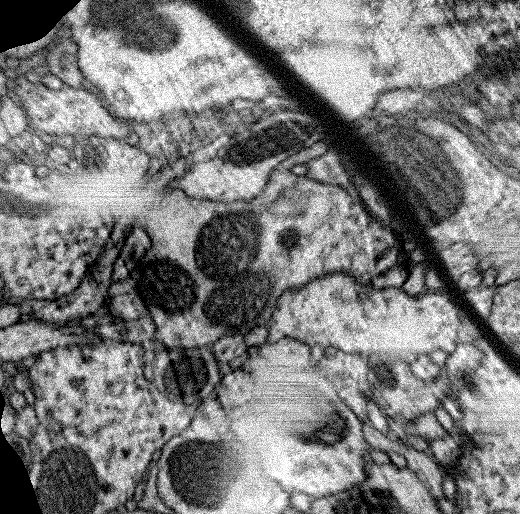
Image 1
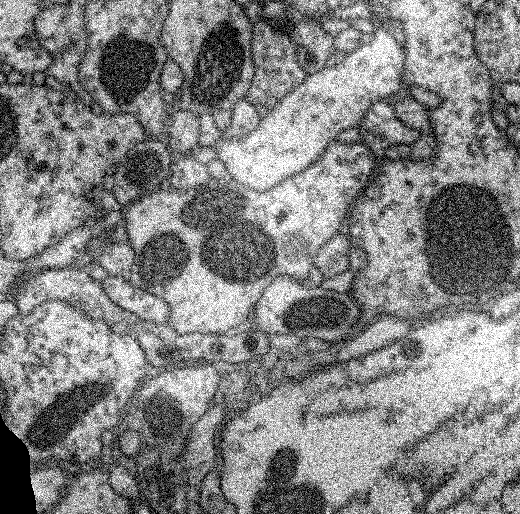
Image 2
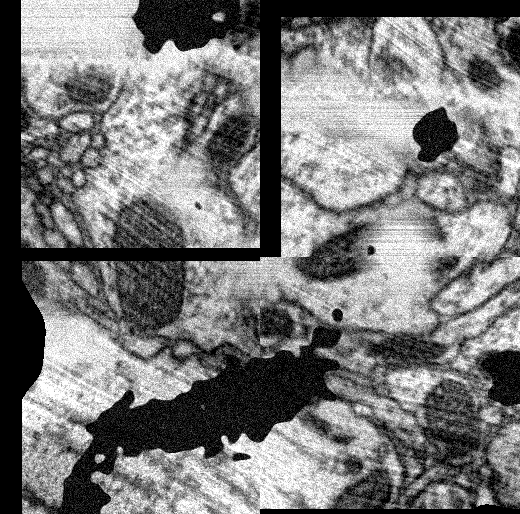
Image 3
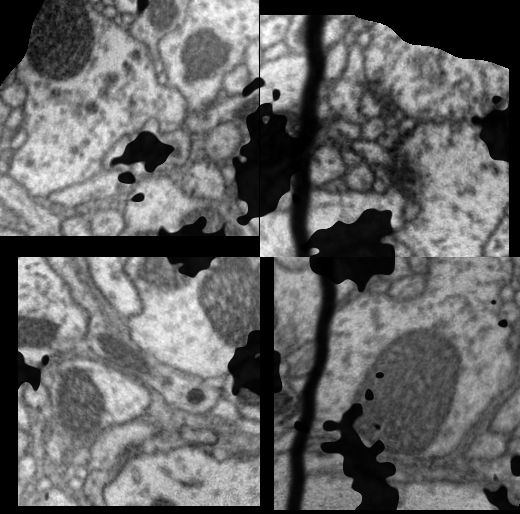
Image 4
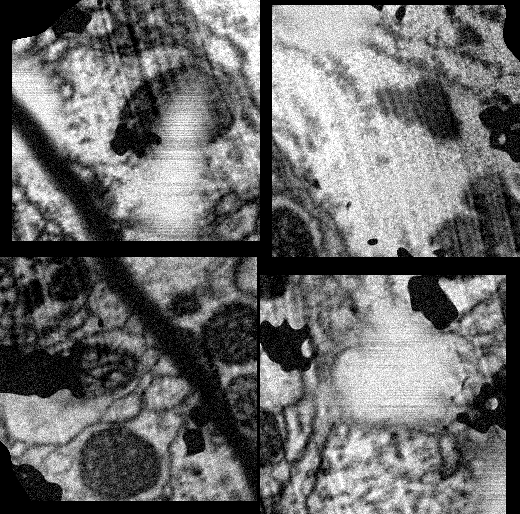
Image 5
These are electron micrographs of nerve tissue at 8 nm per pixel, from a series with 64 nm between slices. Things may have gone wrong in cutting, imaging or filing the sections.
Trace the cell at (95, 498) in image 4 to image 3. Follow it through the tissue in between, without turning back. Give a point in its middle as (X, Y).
(414, 468)

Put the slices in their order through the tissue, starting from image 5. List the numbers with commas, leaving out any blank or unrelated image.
5, 1, 2, 4, 3

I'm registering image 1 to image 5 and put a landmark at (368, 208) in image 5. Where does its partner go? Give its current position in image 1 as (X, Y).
(249, 74)

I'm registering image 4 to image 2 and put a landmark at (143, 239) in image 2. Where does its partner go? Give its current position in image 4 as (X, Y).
(138, 221)

